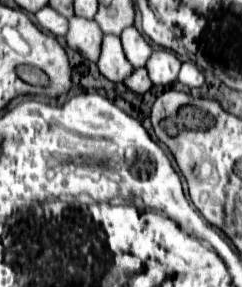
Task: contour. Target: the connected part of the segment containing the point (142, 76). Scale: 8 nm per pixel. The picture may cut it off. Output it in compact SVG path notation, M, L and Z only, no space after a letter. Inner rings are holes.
M134 69L134 71L128 75L128 79L124 81L124 85L126 85L128 89L136 91L136 93L146 93L146 91L152 87L152 81L150 81L146 69Z

